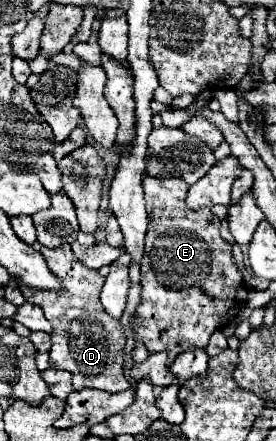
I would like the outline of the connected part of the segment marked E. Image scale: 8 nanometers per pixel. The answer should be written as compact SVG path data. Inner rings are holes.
M144 179L144 197L150 225L146 233L144 257L140 261L142 305L138 307L136 339L142 341L150 353L166 351L170 359L168 365L178 353L190 347L206 347L210 335L216 329L222 329L242 311L248 295L242 273L232 261L230 245L220 237L220 219L208 207L198 207L198 211L190 211L190 207L186 207L186 193L188 185L182 179Z

